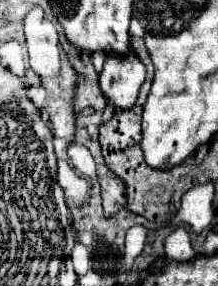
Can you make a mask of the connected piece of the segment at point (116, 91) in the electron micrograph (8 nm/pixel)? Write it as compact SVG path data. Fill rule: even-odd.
M129 51L127 55L115 55L115 53L105 55L105 65L99 75L99 85L103 87L103 95L113 101L115 109L129 109L129 105L135 103L135 97L143 81L145 81L145 65L137 57L137 53Z

